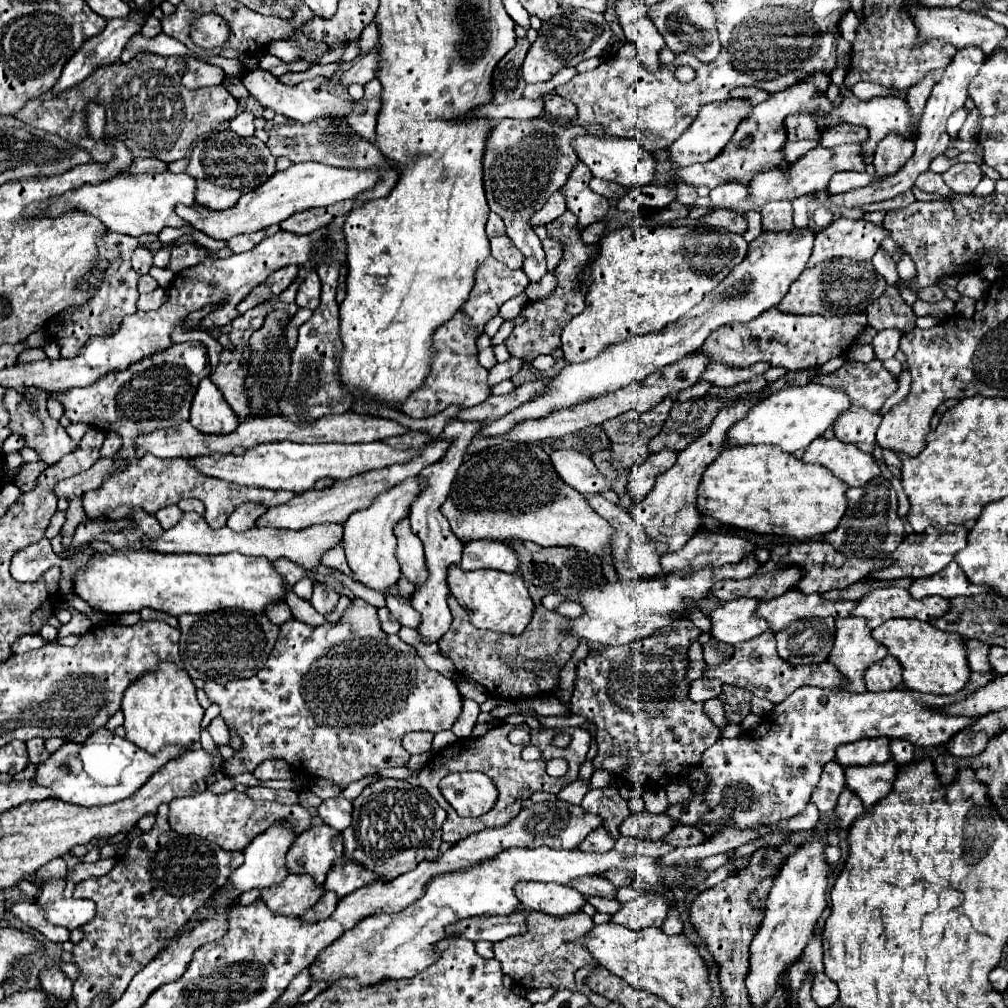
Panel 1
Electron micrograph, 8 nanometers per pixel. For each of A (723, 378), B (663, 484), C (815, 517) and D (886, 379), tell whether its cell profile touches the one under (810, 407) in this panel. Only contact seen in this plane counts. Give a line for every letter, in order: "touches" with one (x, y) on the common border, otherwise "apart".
A: apart
B: touches (731, 426)
C: touches (759, 444)
D: touches (839, 390)

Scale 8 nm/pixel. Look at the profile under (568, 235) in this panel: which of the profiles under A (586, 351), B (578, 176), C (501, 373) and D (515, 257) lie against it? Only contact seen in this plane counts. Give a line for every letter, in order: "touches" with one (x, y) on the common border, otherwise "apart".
A: touches (585, 296)
B: touches (575, 216)
C: touches (519, 358)
D: apart

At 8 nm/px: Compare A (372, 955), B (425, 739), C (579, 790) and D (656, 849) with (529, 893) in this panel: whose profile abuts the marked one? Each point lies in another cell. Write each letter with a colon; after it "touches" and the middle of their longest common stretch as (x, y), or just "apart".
A: touches (534, 881)
B: apart
C: apart
D: apart

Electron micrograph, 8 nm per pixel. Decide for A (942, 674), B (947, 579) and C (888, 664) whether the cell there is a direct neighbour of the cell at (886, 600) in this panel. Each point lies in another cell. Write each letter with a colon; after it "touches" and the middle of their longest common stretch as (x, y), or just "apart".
A: touches (898, 618)
B: touches (926, 596)
C: apart

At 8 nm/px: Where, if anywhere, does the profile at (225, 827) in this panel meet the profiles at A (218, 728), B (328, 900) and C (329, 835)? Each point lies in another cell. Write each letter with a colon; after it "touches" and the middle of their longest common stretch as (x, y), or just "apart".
A: apart
B: apart
C: touches (304, 830)

